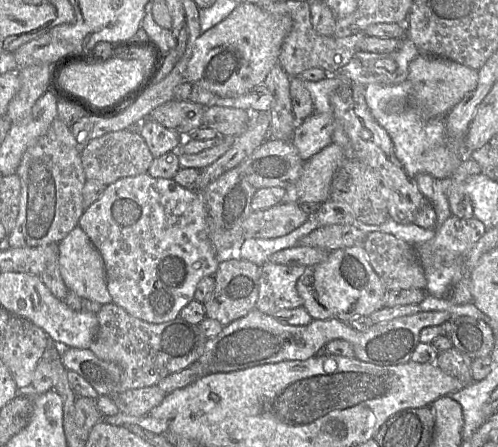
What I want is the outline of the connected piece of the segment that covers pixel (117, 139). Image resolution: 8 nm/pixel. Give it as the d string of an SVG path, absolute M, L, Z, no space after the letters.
M125 129L93 139L82 151L81 160L87 180L98 180L108 186L115 181L147 173L154 157L137 129Z

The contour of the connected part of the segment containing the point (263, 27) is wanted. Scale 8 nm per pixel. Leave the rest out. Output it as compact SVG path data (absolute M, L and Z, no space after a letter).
M251 3L239 5L220 23L202 33L196 40L192 56L184 73L184 82L198 85L215 95L231 98L263 84L271 69L279 63L279 54L293 21L289 16L272 14Z

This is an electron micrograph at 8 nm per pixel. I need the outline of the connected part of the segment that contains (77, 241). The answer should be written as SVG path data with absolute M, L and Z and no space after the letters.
M76 226L58 243L58 263L61 276L69 291L100 305L112 303L112 297L107 289L103 259L83 229Z

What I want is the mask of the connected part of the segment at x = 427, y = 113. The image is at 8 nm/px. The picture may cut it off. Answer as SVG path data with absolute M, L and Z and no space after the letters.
M419 55L408 65L408 77L413 87L413 100L422 118L445 117L478 83L478 71L447 58Z

